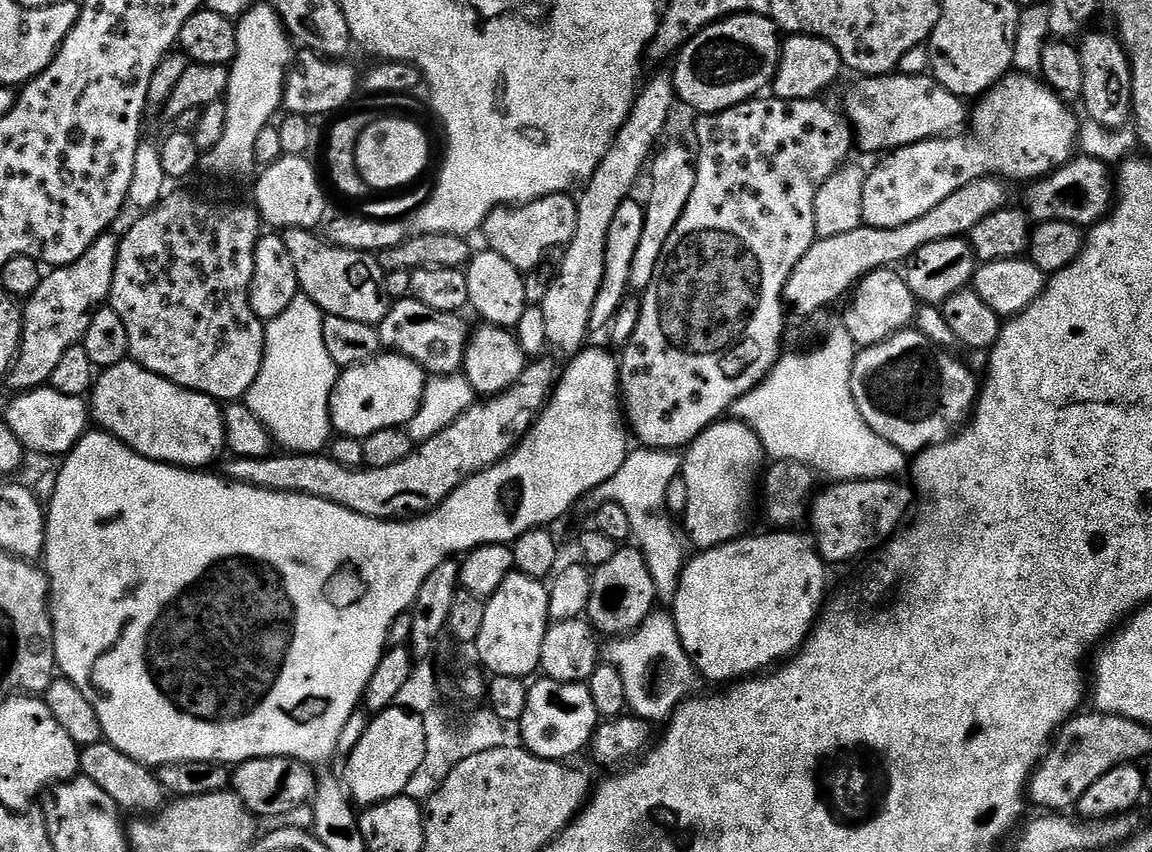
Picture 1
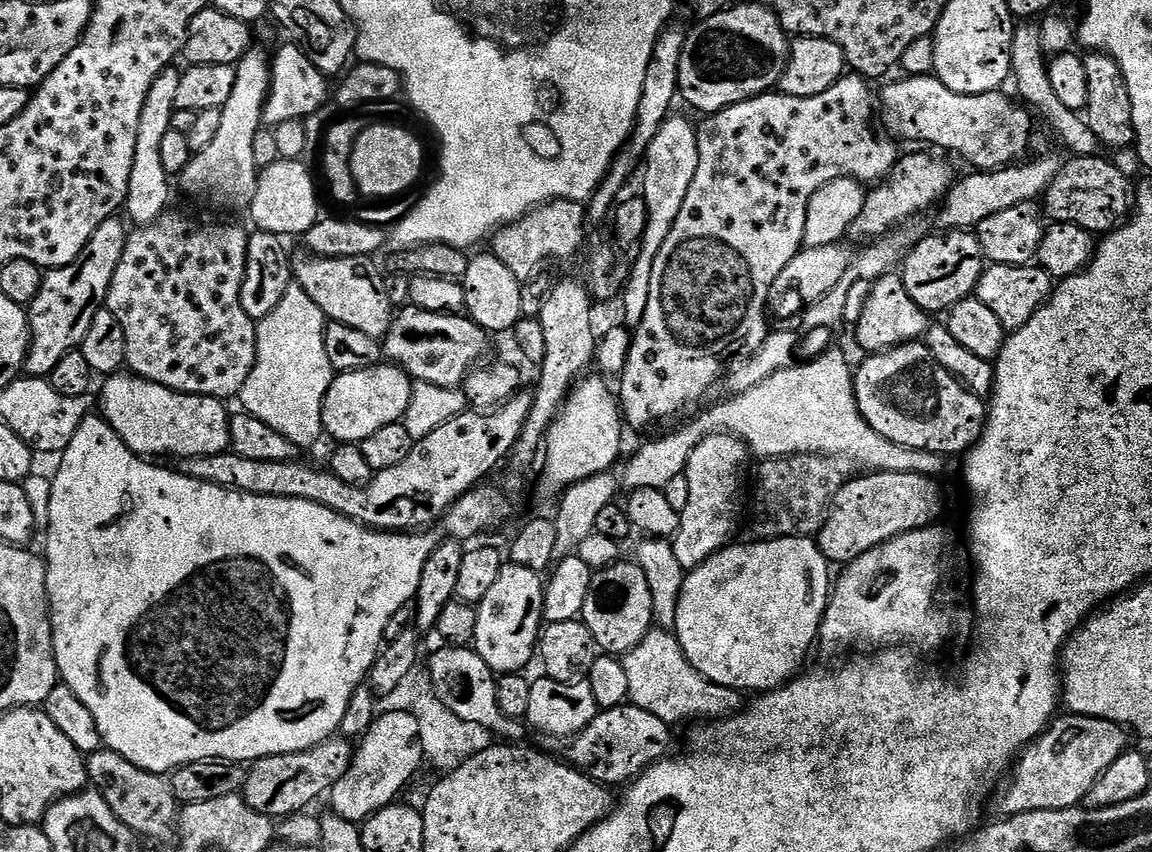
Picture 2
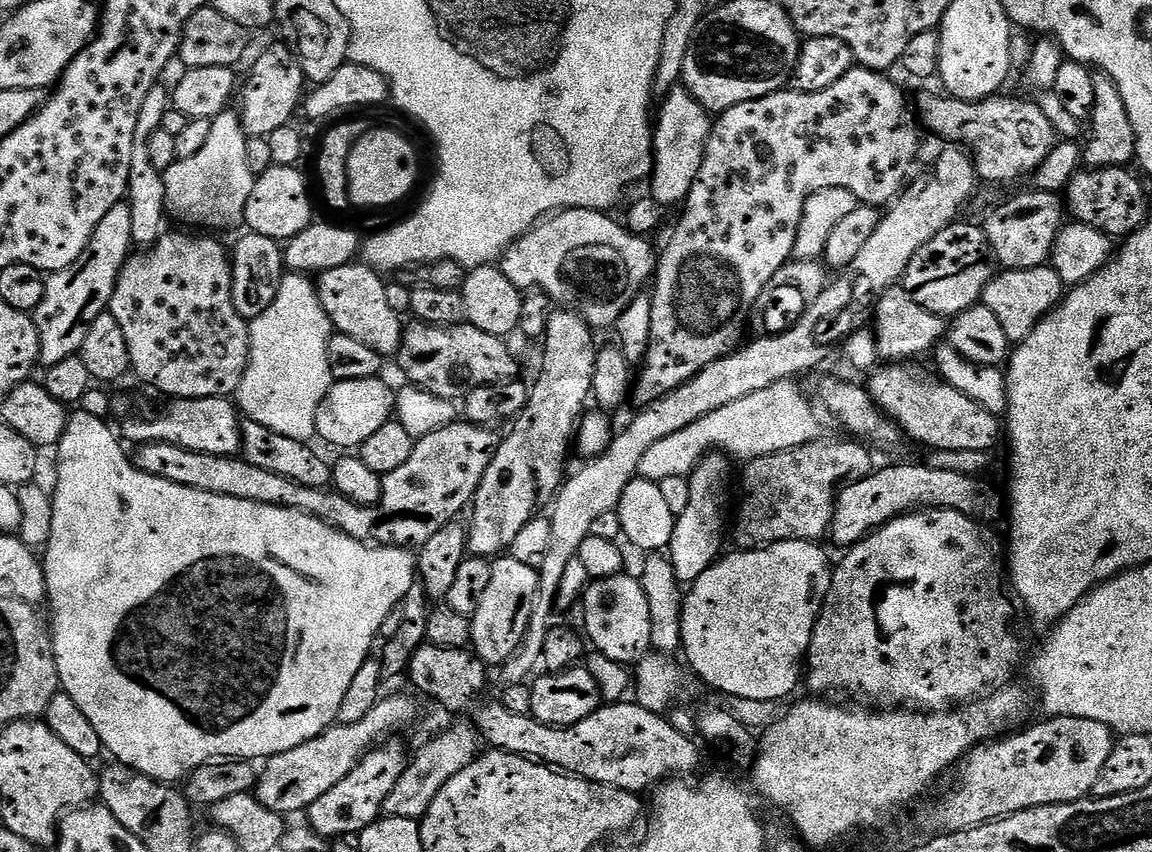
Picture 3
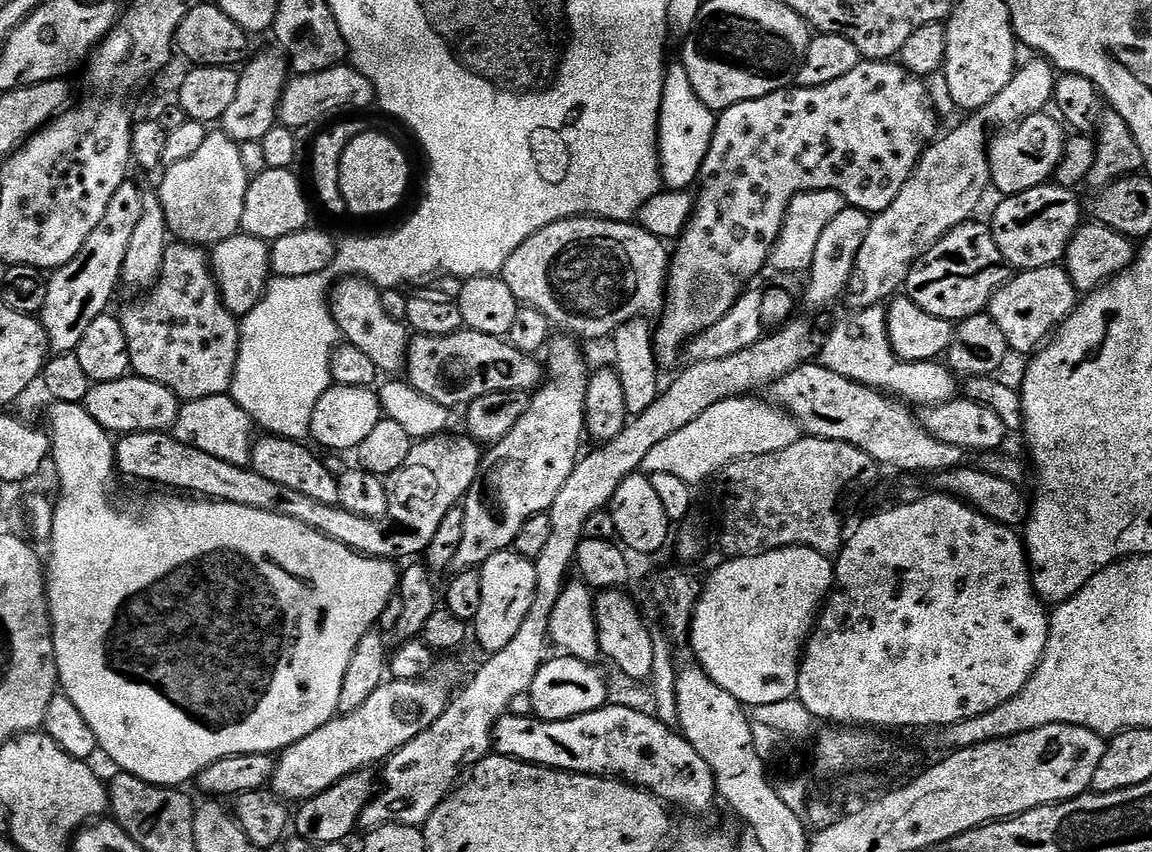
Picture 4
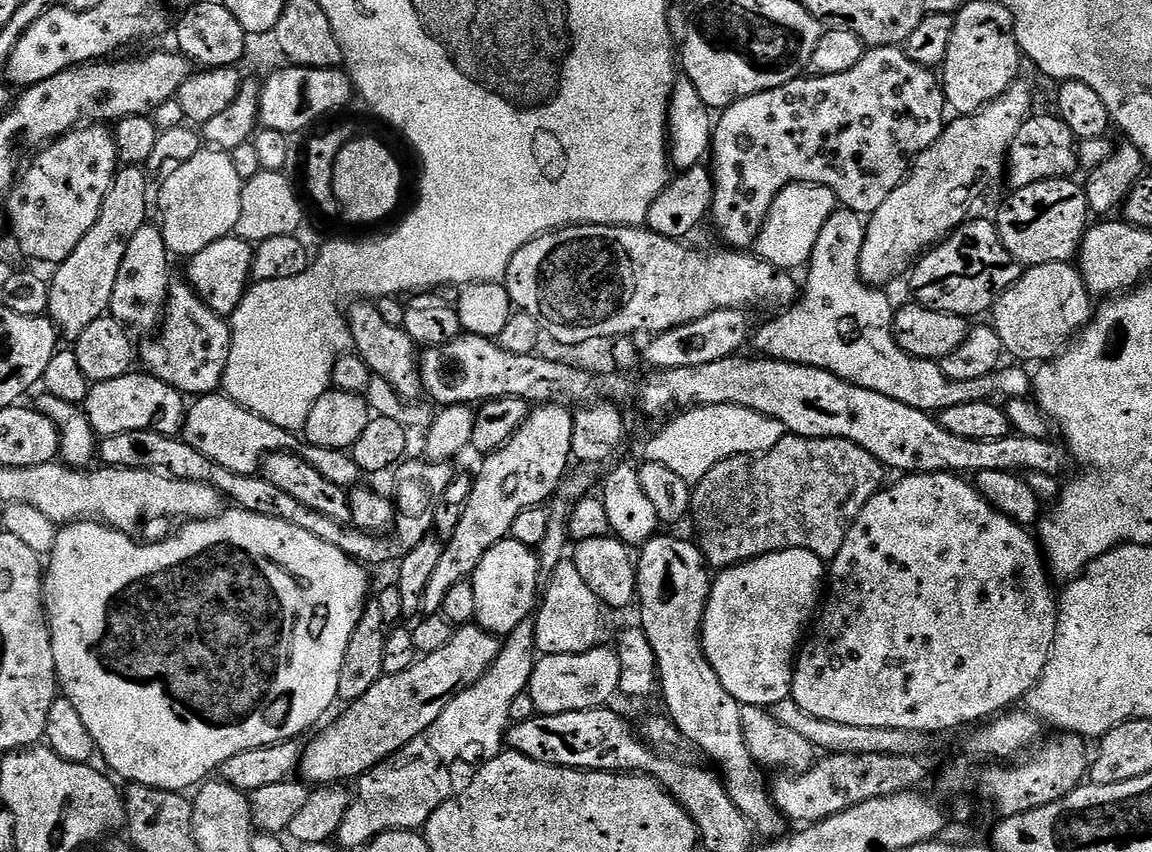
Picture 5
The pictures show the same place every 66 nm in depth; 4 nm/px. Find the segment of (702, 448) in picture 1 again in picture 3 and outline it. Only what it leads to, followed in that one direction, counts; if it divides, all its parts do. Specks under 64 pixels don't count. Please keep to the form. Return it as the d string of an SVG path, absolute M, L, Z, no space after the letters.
M713 450L696 463L696 469L687 477L690 502L686 510L676 517L673 538L666 549L681 585L692 585L722 555L720 547L724 544L724 515L730 512L728 479L732 476L731 463L733 461L725 453Z

